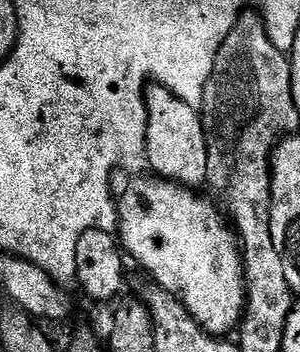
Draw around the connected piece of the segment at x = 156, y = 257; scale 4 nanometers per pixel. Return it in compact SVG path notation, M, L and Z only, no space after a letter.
M146 175L147 177L135 177L120 192L117 197L117 208L119 210L119 227L117 230L118 240L121 242L122 248L125 250L126 256L131 257L152 277L154 284L160 289L169 291L178 299L180 303L189 311L189 315L193 315L193 319L201 326L205 332L216 335L227 335L227 333L236 328L243 318L244 305L247 302L246 287L243 278L243 255L239 238L235 236L234 228L229 224L228 218L221 212L220 206L216 204L210 196L202 197L202 192L196 191L194 188L186 185L179 185L176 181L167 181L164 177L154 175Z

